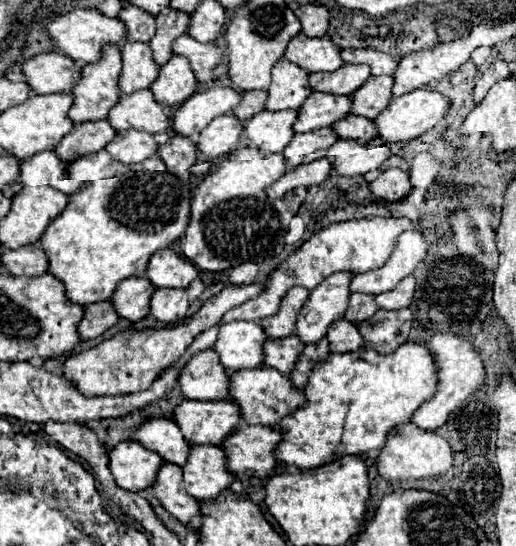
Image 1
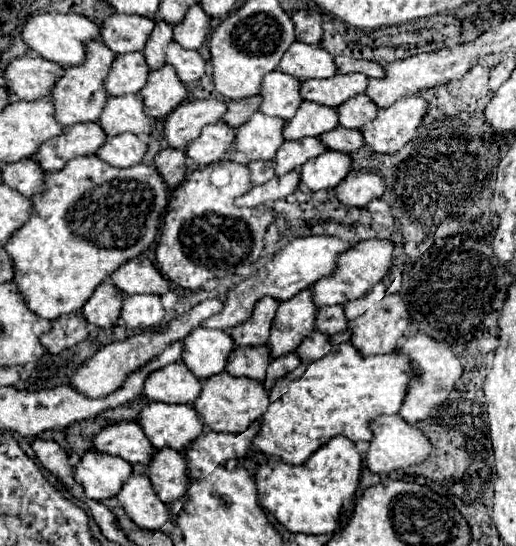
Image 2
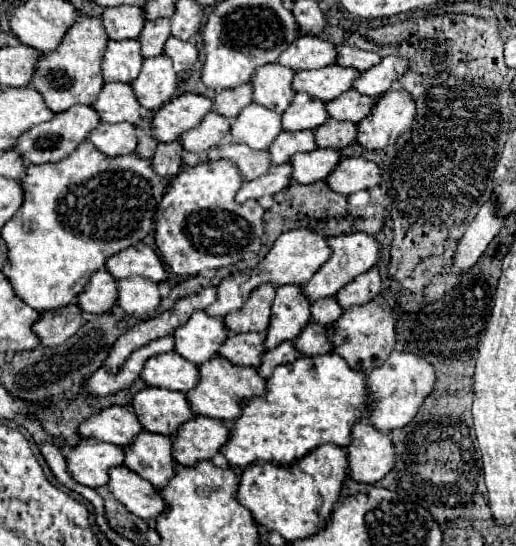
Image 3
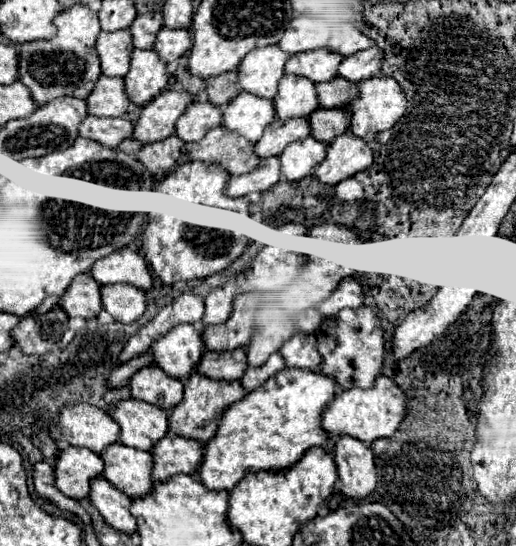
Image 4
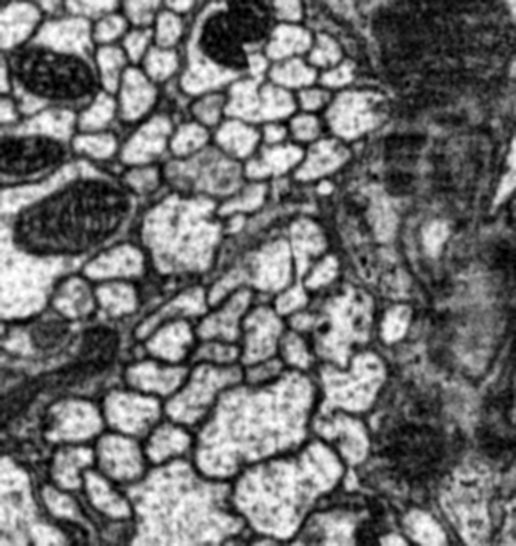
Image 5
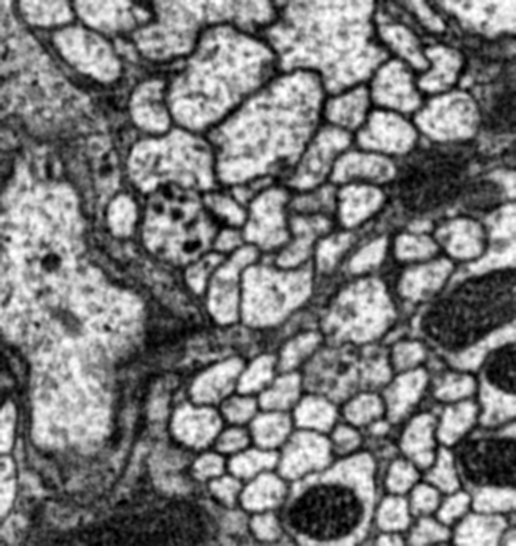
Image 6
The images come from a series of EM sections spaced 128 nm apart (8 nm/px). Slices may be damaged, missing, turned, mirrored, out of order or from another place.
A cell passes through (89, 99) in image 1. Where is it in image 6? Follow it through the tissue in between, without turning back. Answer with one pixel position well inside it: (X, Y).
(499, 467)

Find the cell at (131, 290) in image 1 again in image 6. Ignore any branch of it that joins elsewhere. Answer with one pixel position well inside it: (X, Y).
(461, 238)

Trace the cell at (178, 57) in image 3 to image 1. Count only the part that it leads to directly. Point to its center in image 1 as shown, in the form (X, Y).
(201, 56)

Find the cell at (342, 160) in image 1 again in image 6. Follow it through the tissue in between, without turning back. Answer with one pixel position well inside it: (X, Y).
(260, 372)

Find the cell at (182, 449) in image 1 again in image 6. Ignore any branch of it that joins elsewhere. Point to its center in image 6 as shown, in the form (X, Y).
(453, 116)

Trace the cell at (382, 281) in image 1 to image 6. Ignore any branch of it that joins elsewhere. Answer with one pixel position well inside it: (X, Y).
(221, 299)

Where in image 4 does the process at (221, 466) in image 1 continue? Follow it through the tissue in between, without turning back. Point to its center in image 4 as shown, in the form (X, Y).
(130, 471)

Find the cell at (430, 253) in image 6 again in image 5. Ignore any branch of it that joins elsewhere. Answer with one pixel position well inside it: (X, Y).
(121, 298)

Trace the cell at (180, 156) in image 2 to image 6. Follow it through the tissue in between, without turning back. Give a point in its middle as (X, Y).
(405, 353)

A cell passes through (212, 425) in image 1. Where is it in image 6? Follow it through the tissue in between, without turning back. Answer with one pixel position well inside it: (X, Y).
(387, 132)

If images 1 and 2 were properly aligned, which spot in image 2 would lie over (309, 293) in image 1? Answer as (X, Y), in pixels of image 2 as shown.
(291, 303)

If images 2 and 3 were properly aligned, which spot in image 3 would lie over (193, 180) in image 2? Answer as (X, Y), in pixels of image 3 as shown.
(201, 171)

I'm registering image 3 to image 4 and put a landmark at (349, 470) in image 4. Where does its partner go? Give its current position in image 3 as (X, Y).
(353, 456)

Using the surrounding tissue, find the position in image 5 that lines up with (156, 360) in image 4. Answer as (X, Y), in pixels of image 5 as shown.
(165, 354)

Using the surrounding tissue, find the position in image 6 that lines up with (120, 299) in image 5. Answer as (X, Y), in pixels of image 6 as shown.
(397, 240)

